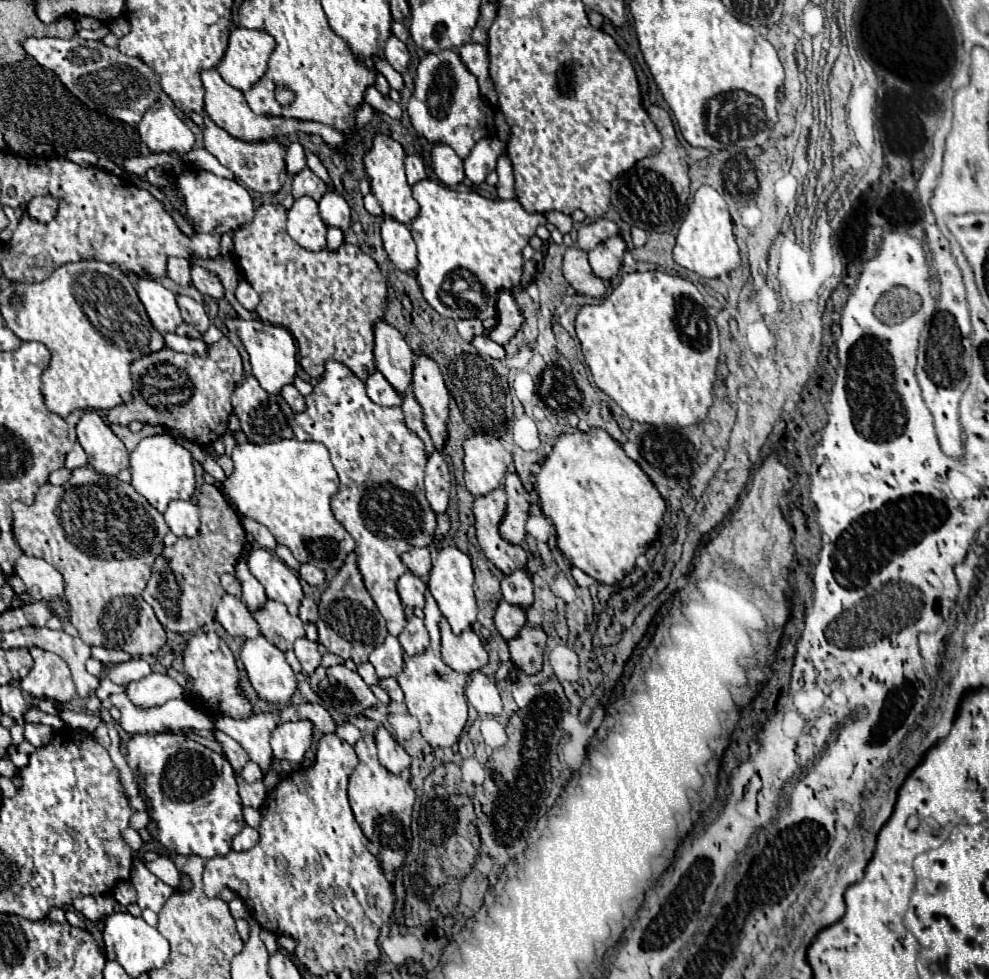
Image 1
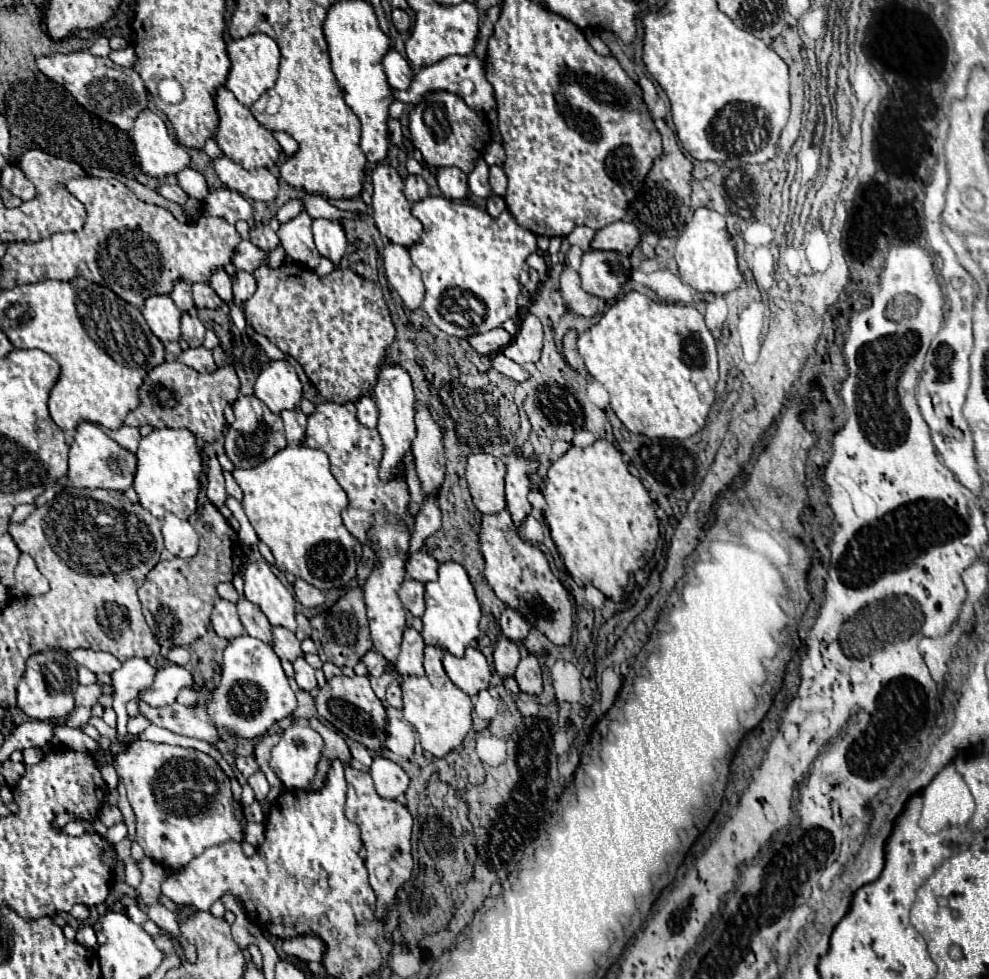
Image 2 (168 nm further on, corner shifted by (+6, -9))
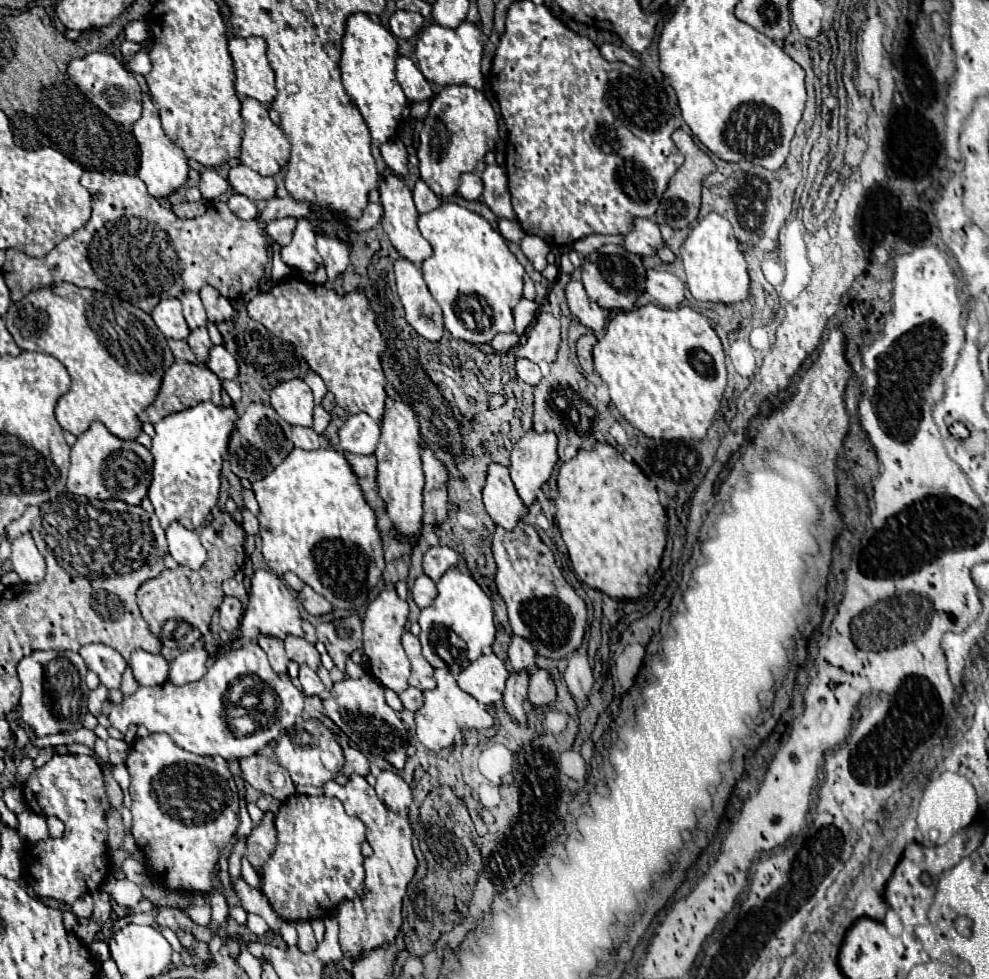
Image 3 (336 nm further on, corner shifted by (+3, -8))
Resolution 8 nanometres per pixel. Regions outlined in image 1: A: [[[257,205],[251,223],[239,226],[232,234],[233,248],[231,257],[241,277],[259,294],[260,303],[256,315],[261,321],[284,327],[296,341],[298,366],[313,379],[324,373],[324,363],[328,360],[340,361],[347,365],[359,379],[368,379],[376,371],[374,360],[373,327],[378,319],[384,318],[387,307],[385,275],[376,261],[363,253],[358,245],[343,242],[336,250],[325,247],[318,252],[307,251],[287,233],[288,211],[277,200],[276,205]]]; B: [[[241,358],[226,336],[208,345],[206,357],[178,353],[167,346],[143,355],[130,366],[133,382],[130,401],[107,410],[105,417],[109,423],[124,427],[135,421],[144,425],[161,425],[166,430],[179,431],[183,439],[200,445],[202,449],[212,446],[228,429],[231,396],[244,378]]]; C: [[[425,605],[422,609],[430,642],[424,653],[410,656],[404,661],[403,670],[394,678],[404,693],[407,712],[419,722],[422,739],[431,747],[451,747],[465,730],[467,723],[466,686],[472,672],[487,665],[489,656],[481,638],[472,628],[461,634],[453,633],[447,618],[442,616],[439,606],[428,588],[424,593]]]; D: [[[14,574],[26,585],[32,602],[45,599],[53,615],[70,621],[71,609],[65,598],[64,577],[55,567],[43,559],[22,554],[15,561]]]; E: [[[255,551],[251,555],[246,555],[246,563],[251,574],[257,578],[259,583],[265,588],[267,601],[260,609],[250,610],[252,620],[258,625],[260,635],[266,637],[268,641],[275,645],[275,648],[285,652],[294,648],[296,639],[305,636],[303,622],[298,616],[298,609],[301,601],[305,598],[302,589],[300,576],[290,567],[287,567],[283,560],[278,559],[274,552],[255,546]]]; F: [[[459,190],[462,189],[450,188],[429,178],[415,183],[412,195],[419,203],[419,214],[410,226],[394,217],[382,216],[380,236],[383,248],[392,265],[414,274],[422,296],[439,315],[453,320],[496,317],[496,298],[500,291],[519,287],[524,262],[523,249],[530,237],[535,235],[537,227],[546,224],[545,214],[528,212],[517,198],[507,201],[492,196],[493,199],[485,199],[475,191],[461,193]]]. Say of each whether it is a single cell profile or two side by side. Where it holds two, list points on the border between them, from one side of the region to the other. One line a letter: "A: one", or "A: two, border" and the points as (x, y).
A: one
B: one
C: two, border (441, 615), (437, 620), (440, 655), (453, 669), (462, 672), (468, 677)
D: one
E: two, border (268, 598), (278, 600), (291, 615), (297, 616)
F: two, border (410, 226), (409, 232), (415, 243), (417, 259), (413, 270), (414, 273)

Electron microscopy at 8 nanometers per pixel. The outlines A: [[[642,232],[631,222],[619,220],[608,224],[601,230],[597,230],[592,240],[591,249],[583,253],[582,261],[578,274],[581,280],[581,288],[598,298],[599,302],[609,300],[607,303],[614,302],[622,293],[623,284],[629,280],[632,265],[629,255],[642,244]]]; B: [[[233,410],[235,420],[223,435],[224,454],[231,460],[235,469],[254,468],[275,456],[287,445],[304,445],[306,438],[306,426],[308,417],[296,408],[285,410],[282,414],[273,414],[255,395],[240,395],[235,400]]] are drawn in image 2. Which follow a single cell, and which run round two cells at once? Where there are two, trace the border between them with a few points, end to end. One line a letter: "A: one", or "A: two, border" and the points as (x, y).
A: two, border (591, 249), (613, 250), (628, 256)
B: two, border (280, 415), (284, 430), (288, 444)

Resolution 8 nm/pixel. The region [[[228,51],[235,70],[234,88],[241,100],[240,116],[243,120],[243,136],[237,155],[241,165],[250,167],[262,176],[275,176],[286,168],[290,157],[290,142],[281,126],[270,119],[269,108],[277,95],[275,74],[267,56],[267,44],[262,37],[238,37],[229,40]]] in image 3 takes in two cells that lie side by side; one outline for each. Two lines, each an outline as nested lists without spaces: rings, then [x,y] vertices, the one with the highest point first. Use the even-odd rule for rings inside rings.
[[[234,35],[229,40],[228,51],[234,62],[234,88],[237,96],[256,99],[270,107],[277,89],[264,38]]]
[[[240,97],[240,116],[243,120],[243,136],[240,152],[237,155],[241,165],[250,167],[262,176],[275,176],[286,168],[290,157],[290,142],[285,137],[281,126],[276,125],[270,119],[269,106],[262,105],[256,99]]]

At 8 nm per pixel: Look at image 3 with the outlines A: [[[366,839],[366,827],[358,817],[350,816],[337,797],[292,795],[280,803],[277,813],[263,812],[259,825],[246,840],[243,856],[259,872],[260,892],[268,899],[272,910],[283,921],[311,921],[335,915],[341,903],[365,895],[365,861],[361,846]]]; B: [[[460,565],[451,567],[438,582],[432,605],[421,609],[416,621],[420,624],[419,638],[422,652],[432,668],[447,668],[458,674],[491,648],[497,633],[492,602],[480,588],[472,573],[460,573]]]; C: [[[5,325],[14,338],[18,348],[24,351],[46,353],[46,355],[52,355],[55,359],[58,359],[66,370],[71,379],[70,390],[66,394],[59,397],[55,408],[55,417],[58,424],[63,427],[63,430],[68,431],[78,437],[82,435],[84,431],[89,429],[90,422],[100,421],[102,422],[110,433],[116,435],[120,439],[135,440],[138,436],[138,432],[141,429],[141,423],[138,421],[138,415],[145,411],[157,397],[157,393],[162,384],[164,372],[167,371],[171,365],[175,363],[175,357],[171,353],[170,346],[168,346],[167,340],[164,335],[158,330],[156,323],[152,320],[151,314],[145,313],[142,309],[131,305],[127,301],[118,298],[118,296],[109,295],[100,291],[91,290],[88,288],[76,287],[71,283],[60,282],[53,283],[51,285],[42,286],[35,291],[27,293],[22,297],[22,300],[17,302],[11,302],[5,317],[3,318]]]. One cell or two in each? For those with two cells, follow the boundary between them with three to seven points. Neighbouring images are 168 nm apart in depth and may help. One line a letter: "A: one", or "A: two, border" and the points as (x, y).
A: two, border (275, 814), (273, 820), (276, 831), (275, 846), (263, 862), (260, 871)
B: one
C: one

